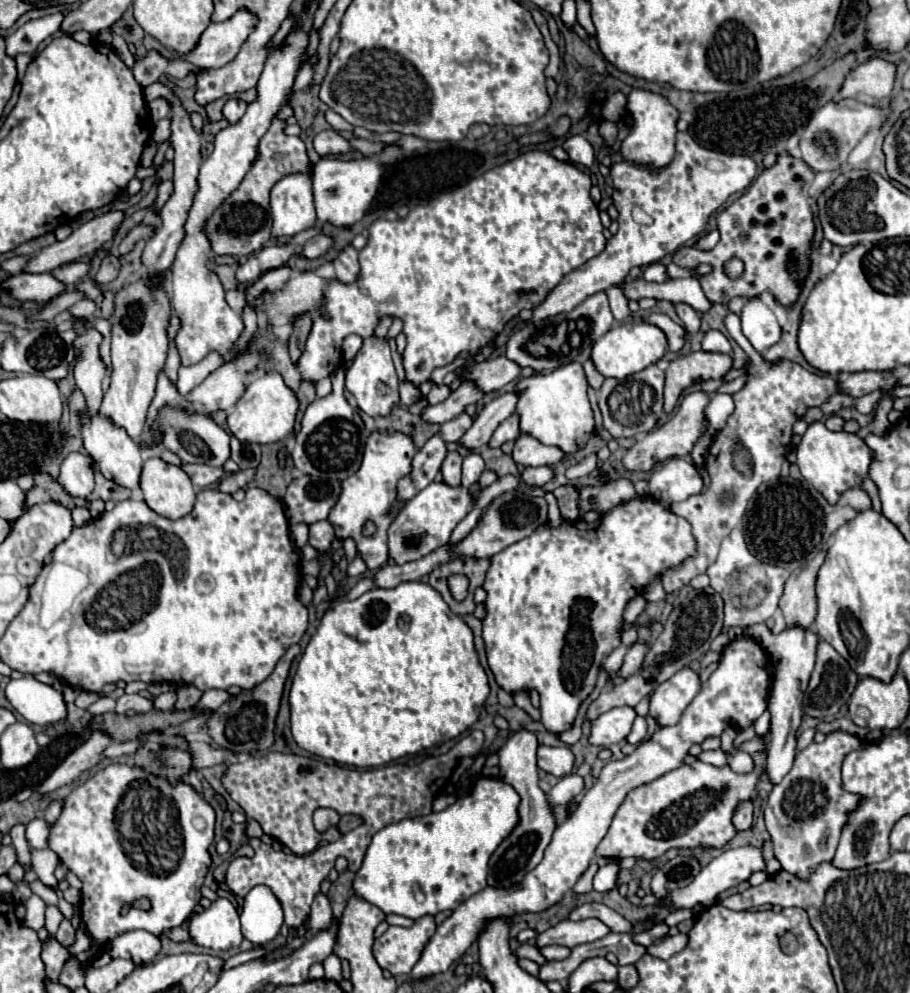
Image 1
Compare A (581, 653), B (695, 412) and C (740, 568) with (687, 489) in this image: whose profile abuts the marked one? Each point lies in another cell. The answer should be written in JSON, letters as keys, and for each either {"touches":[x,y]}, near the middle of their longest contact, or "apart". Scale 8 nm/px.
{"A":{"touches":[658,500]},"B":{"touches":[668,459]},"C":"apart"}

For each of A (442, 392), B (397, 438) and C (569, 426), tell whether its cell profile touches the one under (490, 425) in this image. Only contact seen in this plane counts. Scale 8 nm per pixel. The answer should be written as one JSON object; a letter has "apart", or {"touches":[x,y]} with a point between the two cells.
{"A":"apart","B":"apart","C":{"touches":[518,396]}}

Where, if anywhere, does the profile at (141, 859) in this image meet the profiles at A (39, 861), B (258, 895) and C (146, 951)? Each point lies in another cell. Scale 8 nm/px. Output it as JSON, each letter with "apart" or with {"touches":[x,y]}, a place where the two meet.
{"A":{"touches":[56,853]},"B":"apart","C":{"touches":[132,930]}}

